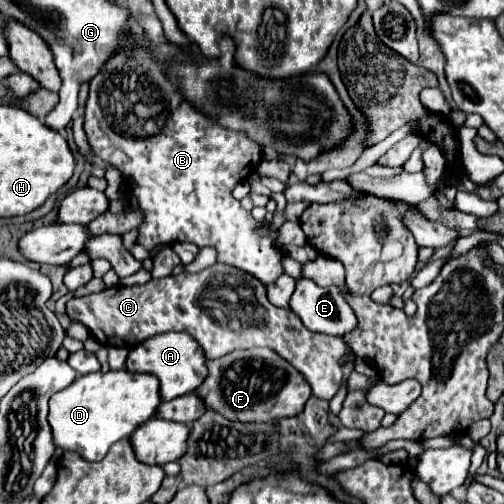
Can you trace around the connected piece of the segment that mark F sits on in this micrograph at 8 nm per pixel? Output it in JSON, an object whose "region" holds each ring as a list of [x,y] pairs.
{"region":[[[270,348],[234,350],[222,358],[208,360],[208,378],[196,390],[208,408],[220,412],[228,420],[238,422],[270,422],[298,416],[310,398],[310,384],[282,356]]]}

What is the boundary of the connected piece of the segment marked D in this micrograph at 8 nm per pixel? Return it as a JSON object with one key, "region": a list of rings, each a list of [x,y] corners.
{"region":[[[110,370],[110,372],[96,372],[96,374],[86,374],[80,376],[72,388],[64,388],[60,392],[56,392],[50,398],[50,414],[48,414],[48,422],[52,426],[52,434],[54,434],[54,442],[64,448],[64,450],[74,450],[78,452],[82,458],[90,460],[90,462],[98,462],[106,456],[108,448],[122,440],[122,438],[130,438],[132,432],[148,422],[154,414],[156,408],[160,404],[160,392],[158,392],[158,380],[156,376],[150,374],[134,374],[128,370]]]}

